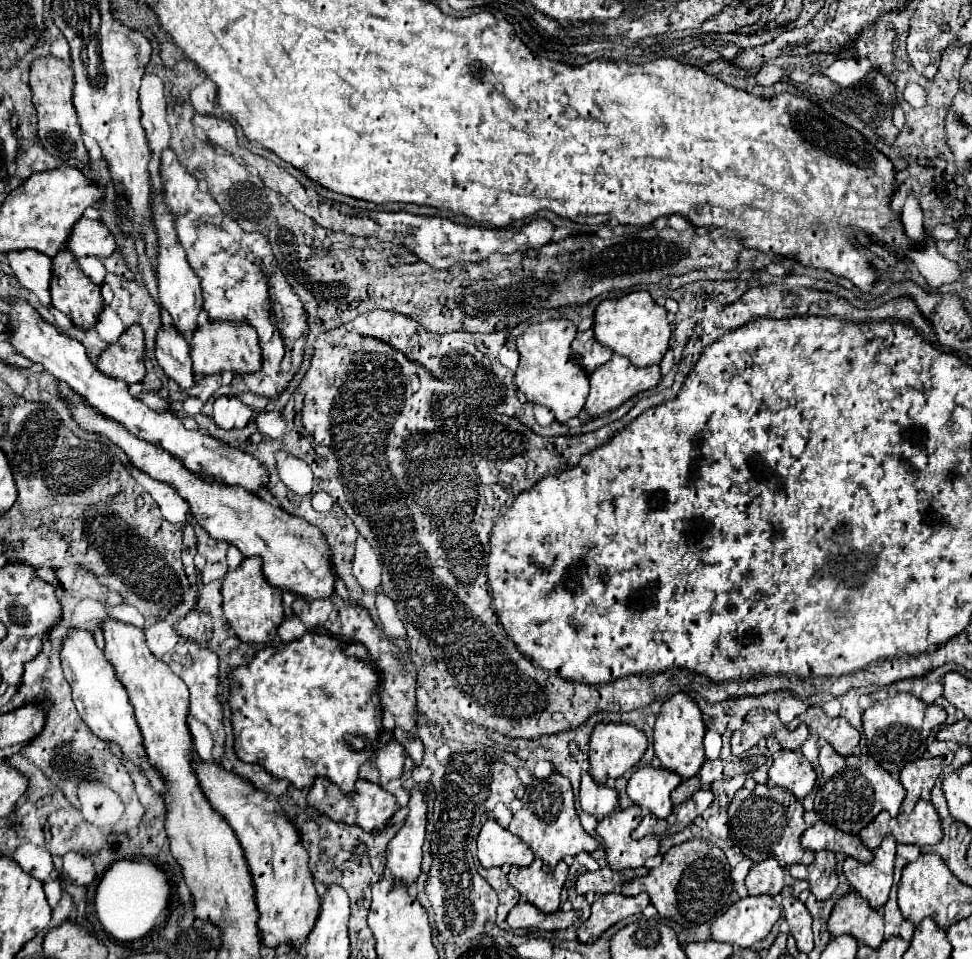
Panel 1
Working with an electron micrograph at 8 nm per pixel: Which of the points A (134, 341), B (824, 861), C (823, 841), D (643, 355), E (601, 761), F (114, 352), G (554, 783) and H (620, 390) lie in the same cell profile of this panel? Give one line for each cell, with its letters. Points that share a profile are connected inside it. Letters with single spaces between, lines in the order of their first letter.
A F
B
C
D
E
G
H

